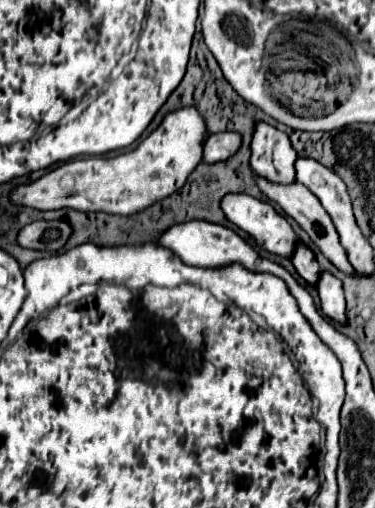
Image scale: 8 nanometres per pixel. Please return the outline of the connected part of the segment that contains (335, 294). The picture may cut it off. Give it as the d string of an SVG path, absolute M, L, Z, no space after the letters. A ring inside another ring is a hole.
M328 272L320 274L318 294L322 300L322 312L338 324L346 324L346 300L342 292L342 282Z

